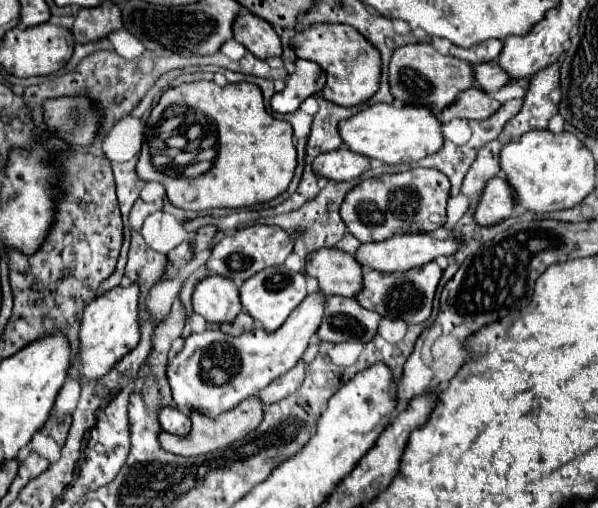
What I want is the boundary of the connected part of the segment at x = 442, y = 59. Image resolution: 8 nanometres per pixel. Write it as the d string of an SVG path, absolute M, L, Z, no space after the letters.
M414 43L396 49L388 67L388 79L390 93L394 95L396 103L424 105L430 107L436 115L440 115L440 111L448 107L460 91L474 85L474 67L470 61L438 53L432 43Z

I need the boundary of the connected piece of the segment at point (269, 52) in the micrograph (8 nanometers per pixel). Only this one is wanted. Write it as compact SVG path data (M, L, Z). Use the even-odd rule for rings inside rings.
M244 9L244 13L240 13L240 17L234 21L232 29L234 29L234 39L242 43L252 55L260 59L282 57L282 41L268 21Z

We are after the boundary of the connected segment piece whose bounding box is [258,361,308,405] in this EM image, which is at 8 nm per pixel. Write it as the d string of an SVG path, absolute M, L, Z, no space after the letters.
M298 361L298 365L294 369L290 369L286 375L274 379L266 389L262 389L258 393L260 401L270 405L270 403L276 403L276 401L280 401L280 399L296 393L300 389L304 377L306 377L306 367L308 365L304 361Z

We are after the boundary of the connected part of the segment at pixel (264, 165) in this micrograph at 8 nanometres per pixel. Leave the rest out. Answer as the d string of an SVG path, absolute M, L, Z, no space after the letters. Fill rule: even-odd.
M194 81L170 87L162 93L152 117L162 117L170 105L188 105L210 117L218 131L218 157L214 167L196 177L170 177L151 162L149 146L143 143L136 165L136 173L144 181L158 181L164 185L172 205L188 211L206 211L214 207L248 207L266 203L288 189L296 169L296 145L292 125L274 119L266 107L262 89L254 83L228 83L216 85L214 81Z

